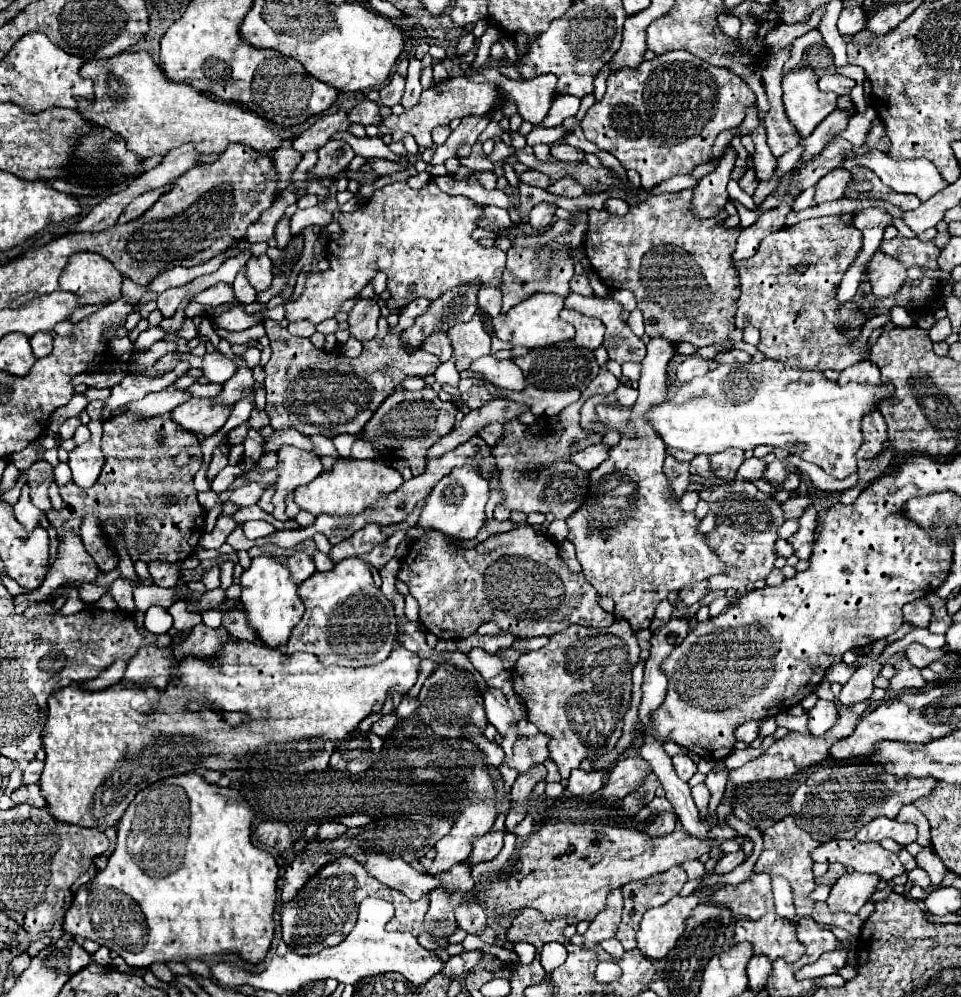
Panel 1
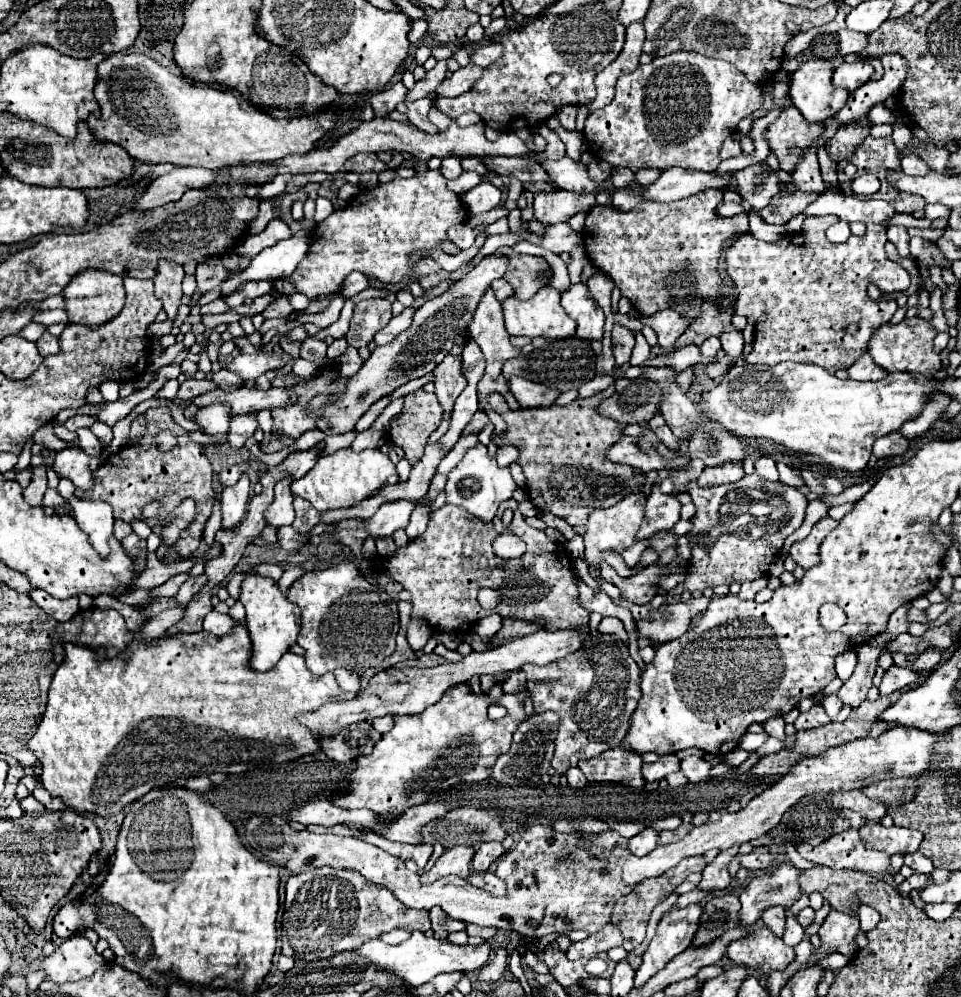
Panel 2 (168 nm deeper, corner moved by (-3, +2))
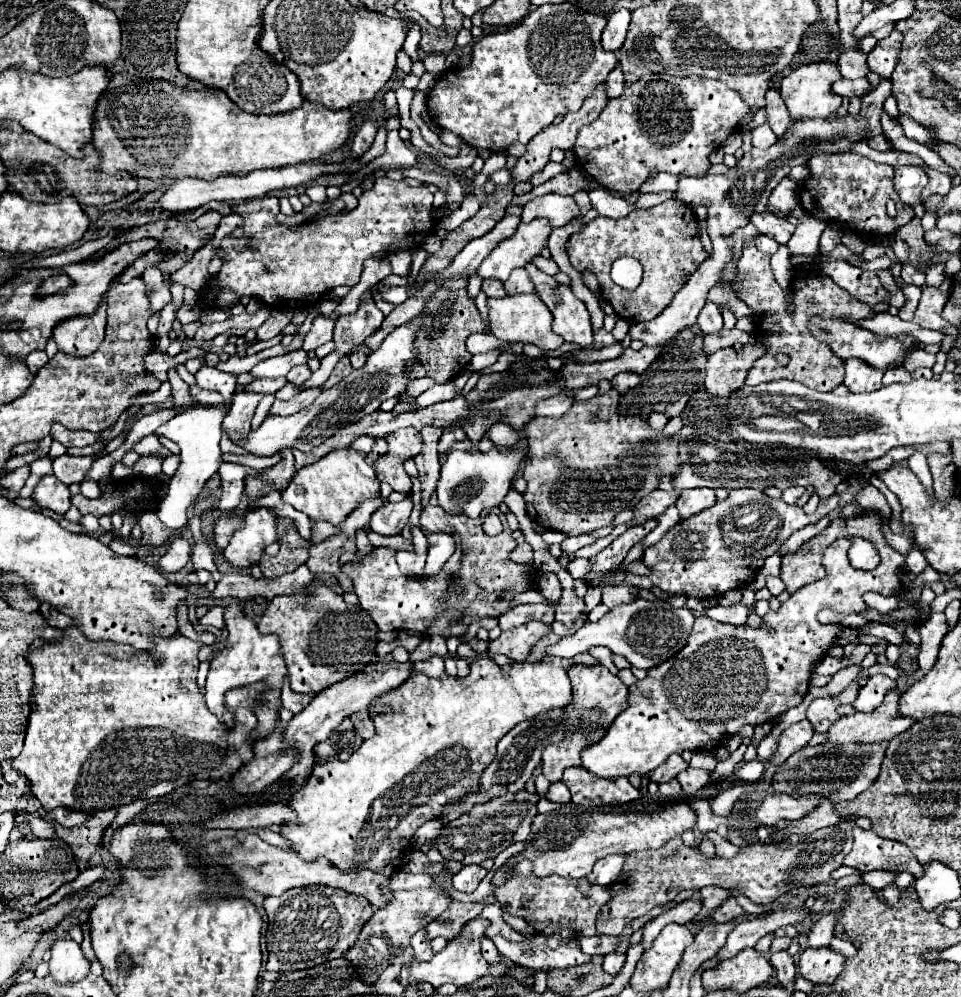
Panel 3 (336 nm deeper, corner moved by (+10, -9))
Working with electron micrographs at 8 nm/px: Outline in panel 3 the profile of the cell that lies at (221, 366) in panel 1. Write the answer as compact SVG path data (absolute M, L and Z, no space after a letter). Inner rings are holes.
M301 348L301 350L287 352L283 356L261 360L259 364L253 366L251 374L255 378L279 378L279 376L287 376L287 372L289 372L289 368L293 368L293 364L305 364L307 360L309 360L309 356Z

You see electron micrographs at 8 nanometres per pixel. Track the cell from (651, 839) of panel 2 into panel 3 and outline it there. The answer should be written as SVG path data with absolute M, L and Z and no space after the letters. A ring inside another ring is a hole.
M611 854L611 856L605 856L601 862L595 864L593 872L587 876L589 882L603 884L603 886L615 882L617 876L619 876L621 870L623 870L625 858L627 858L627 854Z

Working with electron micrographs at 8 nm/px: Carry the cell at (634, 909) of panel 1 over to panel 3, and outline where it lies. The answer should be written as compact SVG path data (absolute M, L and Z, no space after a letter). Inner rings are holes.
M853 820L839 822L835 826L821 828L807 836L803 844L793 848L777 848L773 844L753 844L743 848L733 860L723 858L705 858L699 848L687 848L681 836L669 840L659 850L641 850L629 854L625 862L623 874L611 884L613 900L601 908L597 916L597 934L599 936L615 936L621 938L617 944L617 952L625 954L629 948L629 936L625 936L625 928L639 916L651 912L655 906L667 904L677 896L677 892L691 888L699 890L705 886L723 886L737 888L755 904L769 904L781 894L803 886L817 886L831 880L831 872L843 864L843 858L849 850L849 838L843 838L843 828L853 828Z

